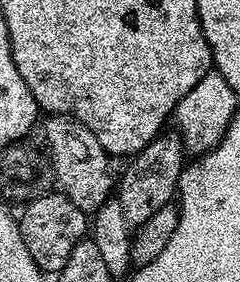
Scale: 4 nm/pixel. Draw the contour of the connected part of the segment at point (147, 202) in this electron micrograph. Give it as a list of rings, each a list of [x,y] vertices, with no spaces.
[[[164,132],[128,162],[131,163],[124,168],[123,175],[117,178],[117,201],[125,223],[131,228],[138,228],[149,220],[149,216],[153,216],[153,212],[157,212],[157,208],[168,205],[176,197],[179,177],[185,165],[183,139],[178,133]]]

